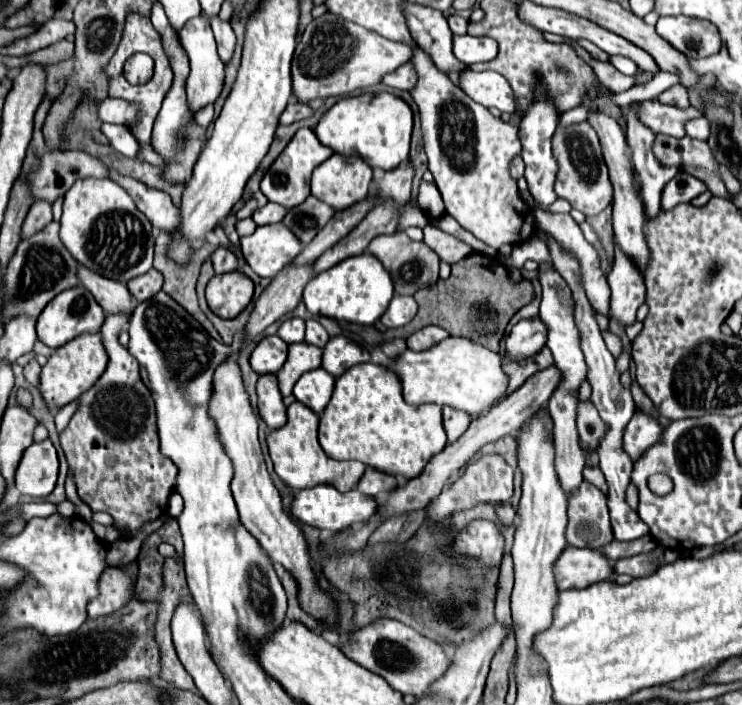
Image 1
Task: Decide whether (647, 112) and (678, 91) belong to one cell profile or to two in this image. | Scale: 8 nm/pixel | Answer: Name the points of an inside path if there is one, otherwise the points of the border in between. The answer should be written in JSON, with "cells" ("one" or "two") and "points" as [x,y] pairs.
{"cells":"two","points":[[657,99],[658,101],[660,101],[660,103],[665,103],[666,105],[673,105],[674,107],[688,108],[689,106],[691,106]]}

